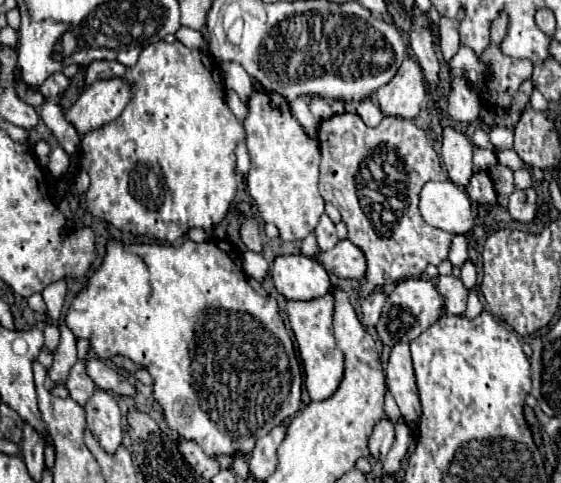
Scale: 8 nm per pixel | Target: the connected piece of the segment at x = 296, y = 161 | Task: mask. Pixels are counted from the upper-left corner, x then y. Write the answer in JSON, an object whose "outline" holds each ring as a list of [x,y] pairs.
{"outline":[[[256,91],[250,97],[244,129],[252,159],[252,167],[246,175],[246,187],[260,217],[278,227],[282,241],[302,241],[310,233],[310,195],[320,195],[318,141],[308,137],[300,123],[292,117],[288,101],[270,91]]]}

